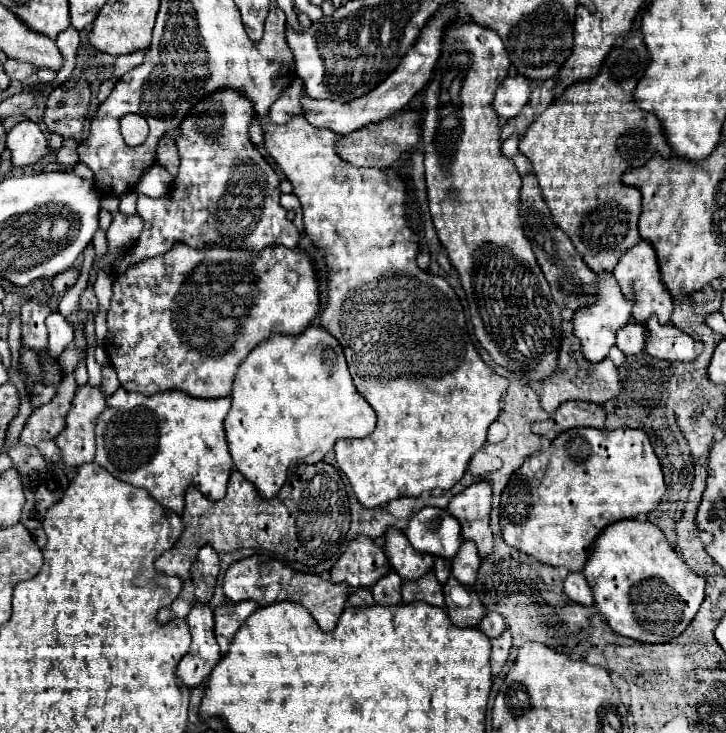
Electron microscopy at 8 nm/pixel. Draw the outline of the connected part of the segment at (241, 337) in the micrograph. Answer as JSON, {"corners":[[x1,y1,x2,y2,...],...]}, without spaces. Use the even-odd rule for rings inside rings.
{"corners":[[175,243,171,251,167,251,161,257,147,259,145,263,139,263,131,269,125,271,125,275,117,277,113,281,113,299,111,299,111,309,107,315,107,337,105,337,105,353,109,357,109,363,117,371,119,383,125,391,135,391,143,395,153,395,153,393,163,393,163,391,183,391,193,397,201,399,217,399,217,397,227,397,231,393,233,377,241,361,251,353,253,347,257,347,261,341,269,339,271,335,299,335,305,331,305,327,315,319,319,313,319,293,317,293,317,277,315,269,309,261,309,257,301,249,287,249,287,247,267,247,259,257,255,257,249,251,237,251,229,247,209,247,209,249,191,249,185,247,183,243],[297,273,295,283,289,281,289,277]]}

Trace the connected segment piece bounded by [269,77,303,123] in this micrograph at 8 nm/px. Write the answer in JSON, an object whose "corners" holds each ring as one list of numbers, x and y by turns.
{"corners":[[295,77,291,81,291,85,285,89,285,93,273,103,273,109,269,113,273,123,287,123,291,119,291,115,303,115,301,111,301,95,303,95,303,81,299,77]]}

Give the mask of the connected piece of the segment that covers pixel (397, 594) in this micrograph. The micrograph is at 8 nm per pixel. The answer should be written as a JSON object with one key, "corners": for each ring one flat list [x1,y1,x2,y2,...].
{"corners":[[391,571,381,581,377,581,371,587,375,603,377,605,399,605,401,603,401,583,403,579,395,571]]}

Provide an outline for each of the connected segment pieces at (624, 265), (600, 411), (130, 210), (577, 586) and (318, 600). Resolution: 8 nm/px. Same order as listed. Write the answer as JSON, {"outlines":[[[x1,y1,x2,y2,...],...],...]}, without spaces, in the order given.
{"outlines":[[[641,241,633,249,629,249,623,255,623,259,617,263,613,275,615,275,615,279,617,279,619,287,621,287,621,293,627,299,633,301,633,319,635,319,635,323,645,325,651,315,657,315,661,325,669,323,669,317,671,317,671,311,673,311,673,297,669,295,669,291,665,291,665,285,661,283,659,265,657,265,653,247,649,243]],[[569,401,563,403,547,421,539,421,531,425,531,431,547,437,549,441,555,439,561,431,569,431,573,427,595,427,605,429,605,409,595,403,585,401]],[[125,193,127,199,121,199,121,205,119,205,119,211,125,213,125,215,135,215,135,201,137,201,137,195,135,193]],[[569,573,565,579,565,593,571,601,579,603,579,605,593,605,593,595,591,595,591,587,587,585,583,573]],[[257,555,235,561,227,569,227,573,223,577,223,591,225,591,227,599,231,599,233,603,239,603,243,599,253,599,261,607,267,607,277,601,301,603,313,615,313,619,319,623,319,627,323,631,335,629,335,625,347,605,347,597,351,593,347,583,331,583,327,579,321,579,319,575,293,571,291,567,283,565,277,559,265,559,265,557,257,557]]]}

